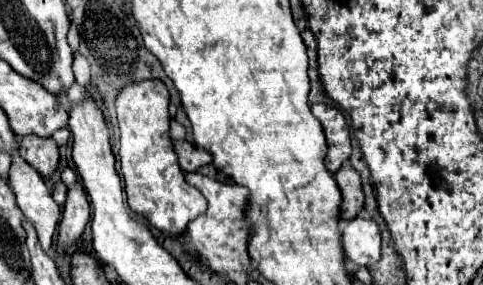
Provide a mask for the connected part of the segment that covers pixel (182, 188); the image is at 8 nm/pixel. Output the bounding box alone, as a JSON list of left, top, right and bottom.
[115,81,207,237]

